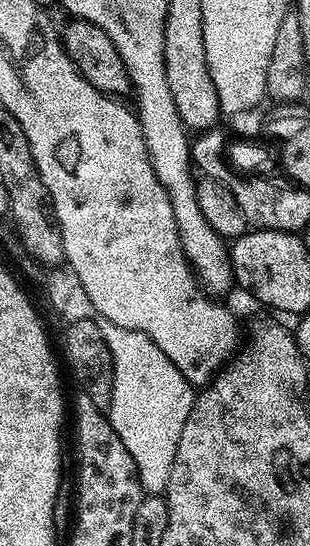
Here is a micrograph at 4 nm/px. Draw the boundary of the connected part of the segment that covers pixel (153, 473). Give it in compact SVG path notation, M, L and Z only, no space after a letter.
M98 319L97 325L113 359L109 421L135 462L142 489L149 494L164 493L175 462L179 434L183 434L183 426L193 409L194 385L183 378L175 362L171 362L147 334L115 326L110 320Z

